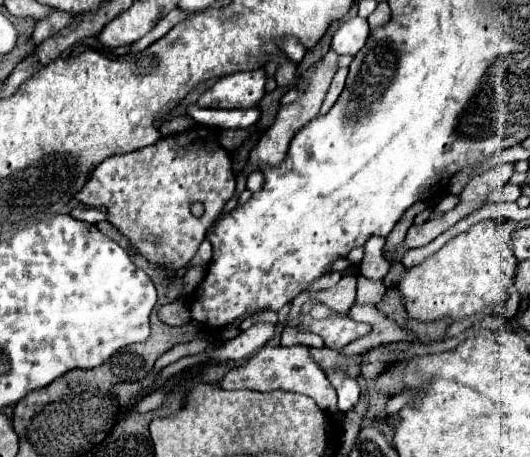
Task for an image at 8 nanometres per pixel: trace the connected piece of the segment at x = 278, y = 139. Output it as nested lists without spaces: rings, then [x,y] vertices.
[[[329,51],[329,53],[321,59],[321,63],[317,65],[317,71],[313,73],[313,77],[309,79],[309,87],[305,89],[303,97],[301,97],[297,103],[279,109],[275,123],[265,131],[265,135],[259,139],[259,143],[255,145],[255,149],[253,149],[251,155],[249,155],[249,163],[253,165],[253,171],[261,171],[265,165],[277,167],[277,165],[285,159],[287,149],[289,149],[289,143],[291,143],[291,139],[295,137],[295,133],[319,115],[319,109],[321,109],[321,103],[323,103],[325,93],[327,93],[327,89],[329,89],[331,77],[335,75],[335,61],[337,61],[337,53],[335,53],[335,51]]]

